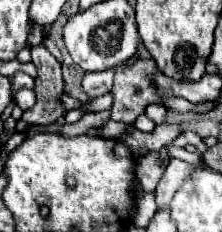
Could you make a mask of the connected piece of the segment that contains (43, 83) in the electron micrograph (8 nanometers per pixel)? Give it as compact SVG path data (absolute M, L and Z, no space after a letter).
M44 44L34 46L32 50L32 62L38 68L36 76L36 106L26 110L22 114L22 120L28 124L52 124L60 116L64 116L64 108L60 106L60 94L62 94L62 70L60 62L46 50Z

